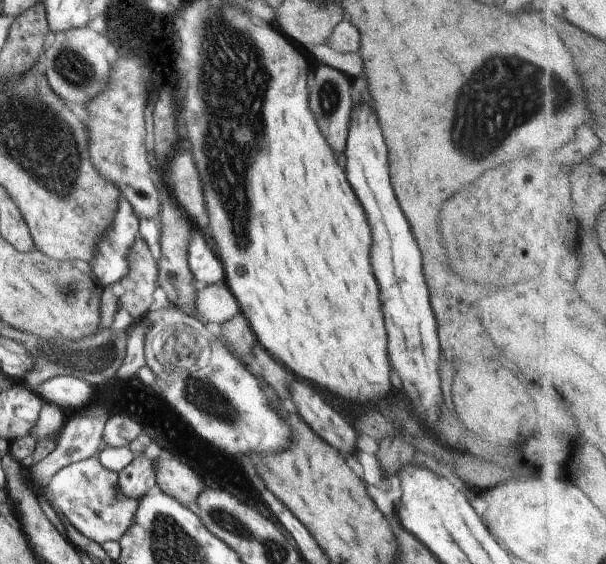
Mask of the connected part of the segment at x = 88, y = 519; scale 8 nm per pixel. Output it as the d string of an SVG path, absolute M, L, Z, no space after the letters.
M97 455L72 463L69 467L63 467L51 479L46 492L55 505L55 511L61 511L81 535L99 544L105 541L120 541L131 527L139 501L143 499L143 497L133 499L125 497L119 491L119 472L105 469L99 463Z

